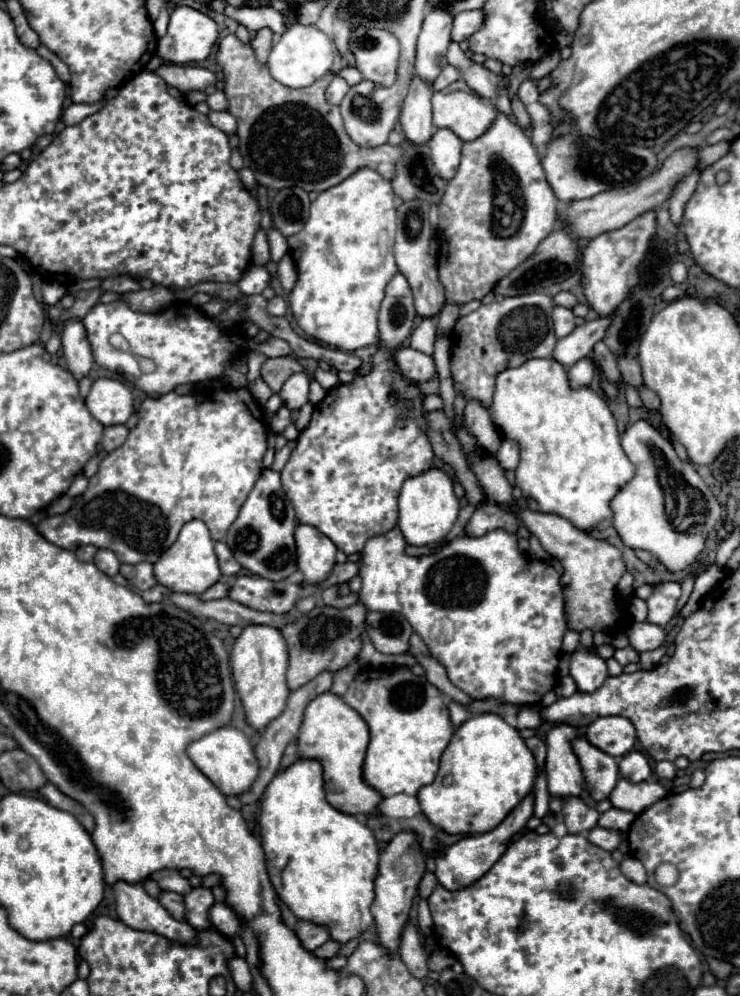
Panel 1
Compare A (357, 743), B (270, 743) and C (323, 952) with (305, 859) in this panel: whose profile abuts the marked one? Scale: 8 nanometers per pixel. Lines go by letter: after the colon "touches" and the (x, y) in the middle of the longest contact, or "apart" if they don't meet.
A: touches (324, 789)
B: touches (267, 785)
C: touches (336, 941)

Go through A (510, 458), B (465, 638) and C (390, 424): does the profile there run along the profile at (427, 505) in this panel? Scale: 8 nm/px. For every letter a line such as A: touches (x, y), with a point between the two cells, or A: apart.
A: apart
B: touches (402, 534)
C: touches (401, 489)

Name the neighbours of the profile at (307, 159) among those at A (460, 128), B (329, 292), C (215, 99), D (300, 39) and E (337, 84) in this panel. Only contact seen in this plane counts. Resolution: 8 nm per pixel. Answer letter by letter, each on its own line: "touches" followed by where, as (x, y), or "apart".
A: apart
B: touches (353, 173)
C: touches (226, 99)
D: touches (290, 86)
E: touches (325, 91)

